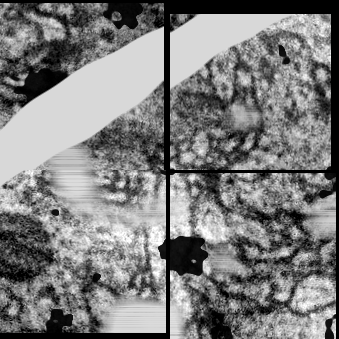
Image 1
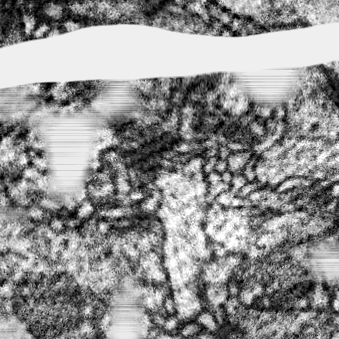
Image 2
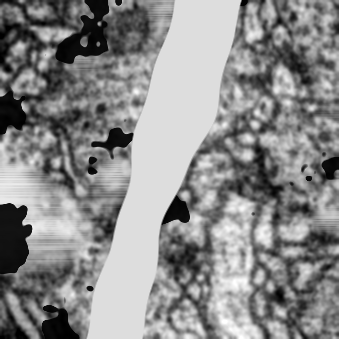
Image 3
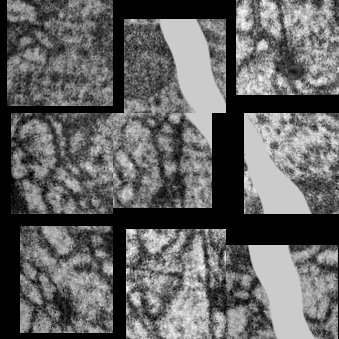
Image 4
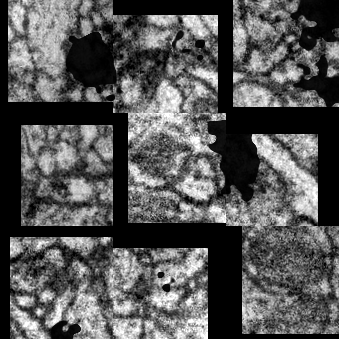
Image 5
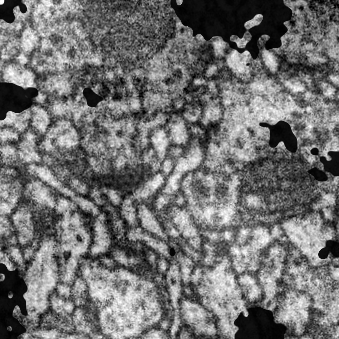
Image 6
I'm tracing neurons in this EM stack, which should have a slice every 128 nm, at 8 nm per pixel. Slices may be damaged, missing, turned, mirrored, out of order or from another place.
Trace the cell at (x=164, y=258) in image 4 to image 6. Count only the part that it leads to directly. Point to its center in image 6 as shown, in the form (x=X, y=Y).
(x=307, y=139)

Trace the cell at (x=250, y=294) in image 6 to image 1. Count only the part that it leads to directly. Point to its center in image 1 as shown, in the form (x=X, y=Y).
(x=192, y=335)

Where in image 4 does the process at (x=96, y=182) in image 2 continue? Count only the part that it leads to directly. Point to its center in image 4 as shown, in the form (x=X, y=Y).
(x=132, y=85)

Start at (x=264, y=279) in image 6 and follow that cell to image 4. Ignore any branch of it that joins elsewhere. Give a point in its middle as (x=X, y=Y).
(x=237, y=313)

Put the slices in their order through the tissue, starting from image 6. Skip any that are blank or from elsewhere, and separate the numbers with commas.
6, 4, 3, 1, 2, 5

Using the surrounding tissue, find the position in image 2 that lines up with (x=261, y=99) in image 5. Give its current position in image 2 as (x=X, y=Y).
(x=50, y=244)

